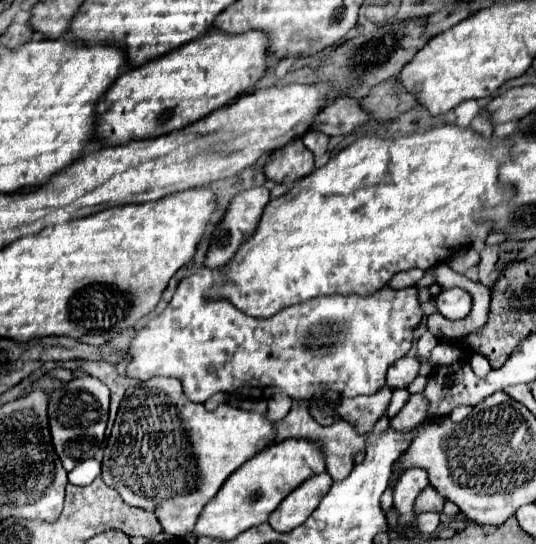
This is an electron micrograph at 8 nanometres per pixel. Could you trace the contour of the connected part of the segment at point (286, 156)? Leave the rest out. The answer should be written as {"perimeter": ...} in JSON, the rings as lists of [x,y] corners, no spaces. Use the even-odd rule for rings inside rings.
{"perimeter":[[[292,140],[290,144],[274,150],[264,166],[264,176],[270,182],[292,184],[314,170],[314,154],[302,144],[302,140]]]}

